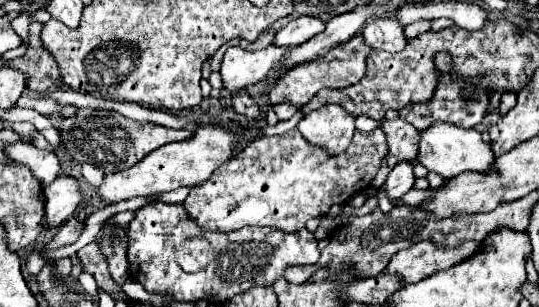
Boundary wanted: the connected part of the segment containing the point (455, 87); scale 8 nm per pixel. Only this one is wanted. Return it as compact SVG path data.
M439 52L435 56L435 68L439 70L439 78L437 78L437 88L435 88L435 94L429 102L425 104L407 104L399 116L403 120L407 120L409 124L413 124L417 130L425 128L427 124L433 124L433 122L453 122L453 124L459 124L461 128L473 128L477 126L485 112L487 112L487 106L489 106L489 100L491 100L491 94L487 88L483 88L477 80L473 78L455 78L453 72L451 72L451 56L447 52Z

